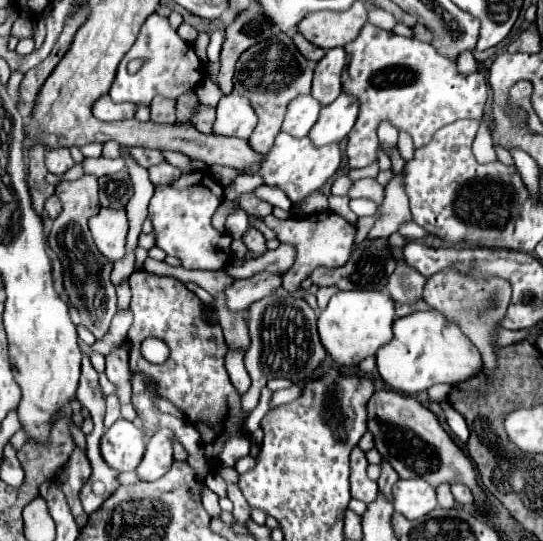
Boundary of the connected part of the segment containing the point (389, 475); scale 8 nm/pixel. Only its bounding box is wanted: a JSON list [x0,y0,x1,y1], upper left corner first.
[378,459,400,501]

